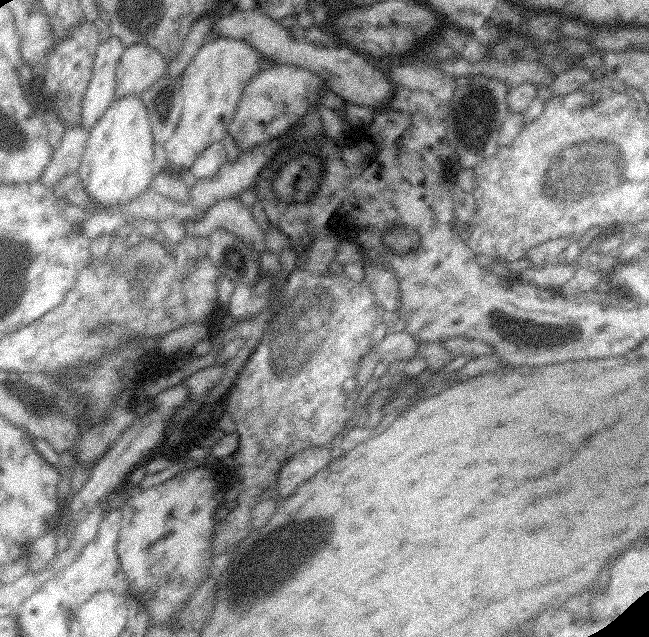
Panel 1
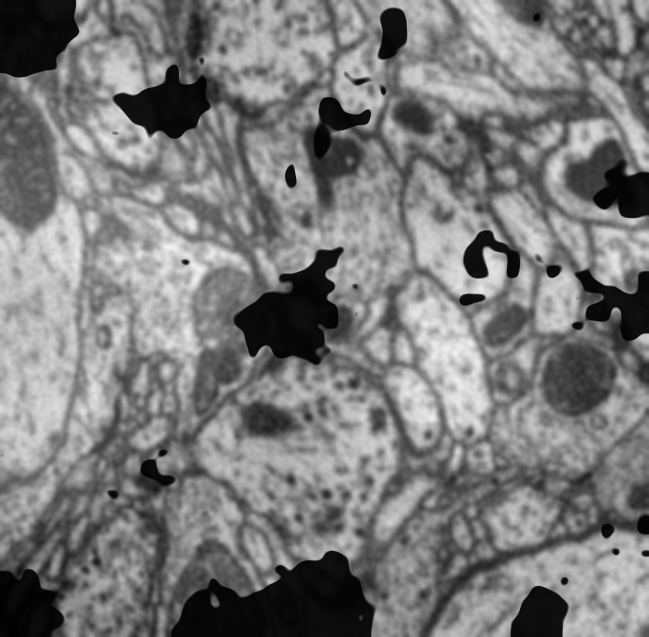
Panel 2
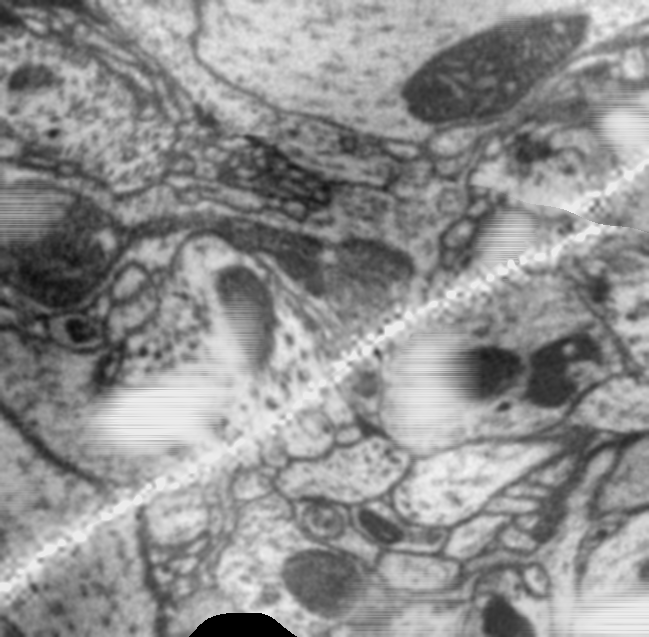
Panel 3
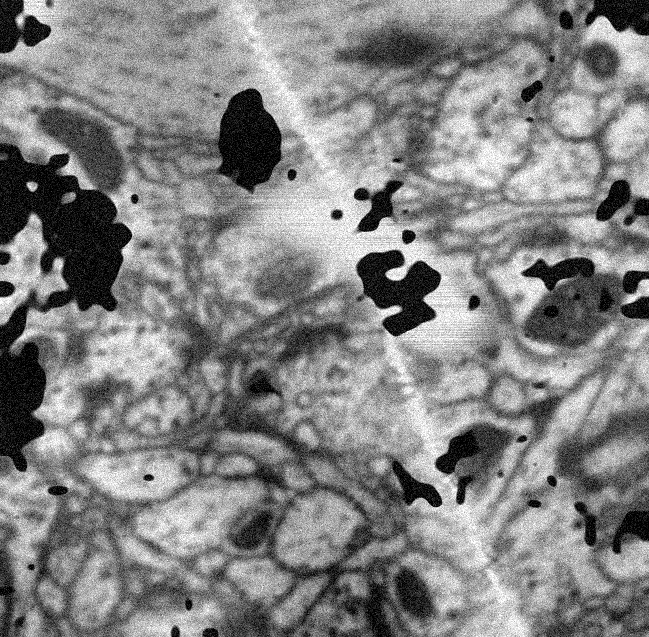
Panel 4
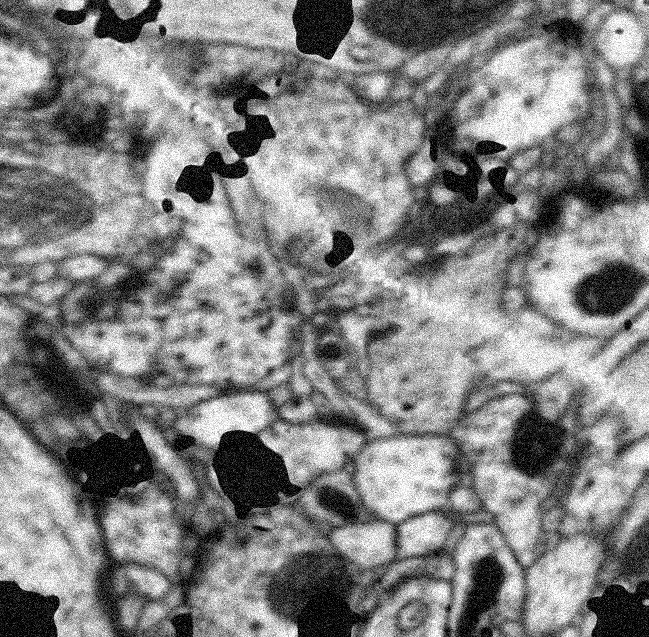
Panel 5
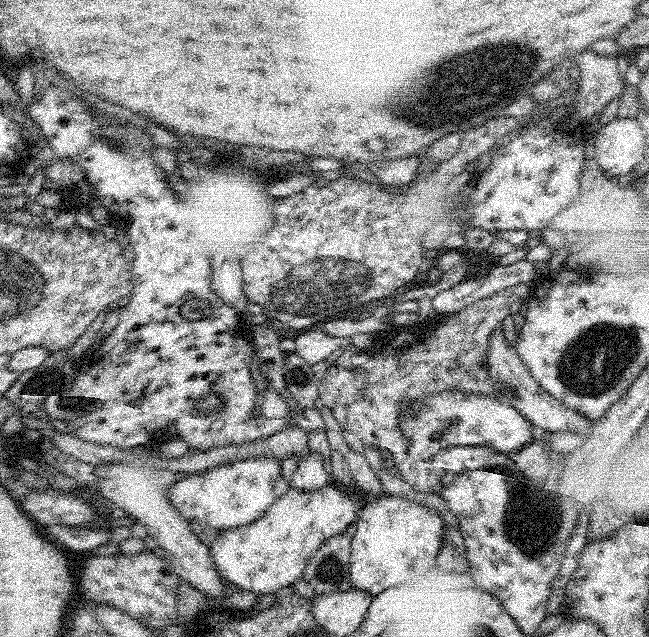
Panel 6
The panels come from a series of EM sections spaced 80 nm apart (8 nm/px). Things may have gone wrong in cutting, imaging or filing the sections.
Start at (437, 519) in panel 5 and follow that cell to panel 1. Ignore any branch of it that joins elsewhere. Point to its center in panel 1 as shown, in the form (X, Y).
(99, 92)

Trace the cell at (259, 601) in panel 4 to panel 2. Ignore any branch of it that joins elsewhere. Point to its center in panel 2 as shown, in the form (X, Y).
(558, 296)

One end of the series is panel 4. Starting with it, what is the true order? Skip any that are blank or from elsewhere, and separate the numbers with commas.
4, 1, 6, 5, 2, 3

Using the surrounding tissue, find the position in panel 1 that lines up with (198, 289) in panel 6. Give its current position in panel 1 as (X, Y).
(409, 262)

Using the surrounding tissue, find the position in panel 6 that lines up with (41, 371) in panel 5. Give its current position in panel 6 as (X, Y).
(33, 450)

